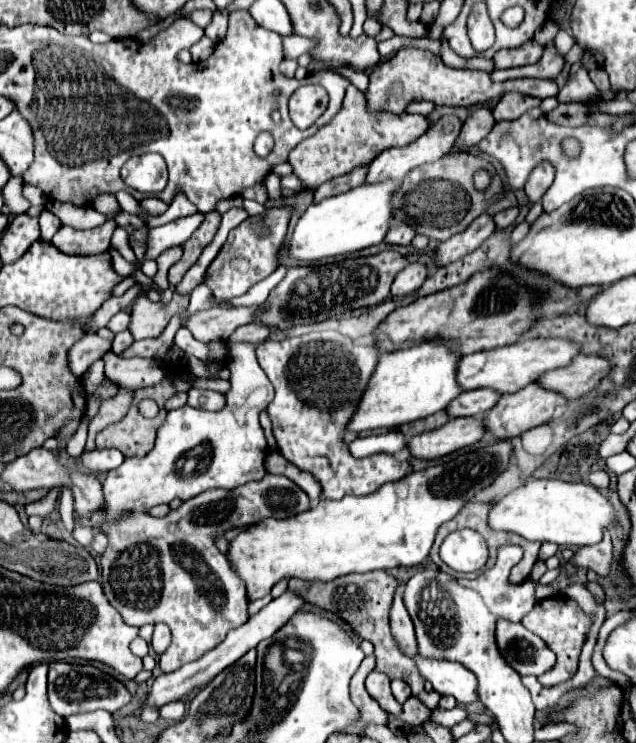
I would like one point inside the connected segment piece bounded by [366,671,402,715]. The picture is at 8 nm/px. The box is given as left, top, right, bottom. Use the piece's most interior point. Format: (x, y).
(378, 685)

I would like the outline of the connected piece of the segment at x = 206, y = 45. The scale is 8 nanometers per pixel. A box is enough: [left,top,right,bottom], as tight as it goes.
[190,35,214,63]

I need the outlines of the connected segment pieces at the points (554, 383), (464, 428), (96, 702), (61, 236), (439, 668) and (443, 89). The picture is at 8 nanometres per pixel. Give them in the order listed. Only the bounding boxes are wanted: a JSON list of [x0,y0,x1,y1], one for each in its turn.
[[540,355,610,399],[408,417,486,461],[48,661,130,717],[52,221,114,255],[414,655,478,705],[366,49,558,115]]

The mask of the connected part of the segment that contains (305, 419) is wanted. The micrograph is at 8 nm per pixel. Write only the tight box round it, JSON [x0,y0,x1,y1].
[256,325,410,499]

